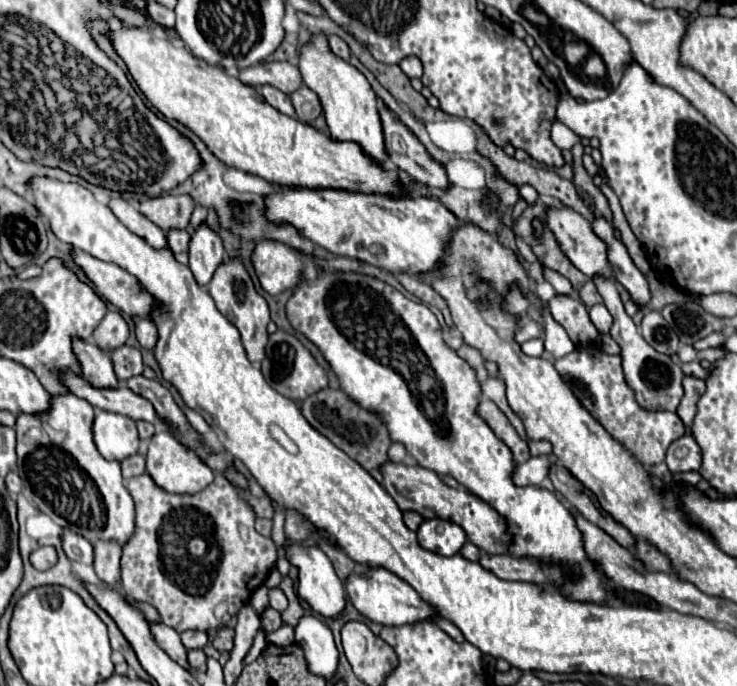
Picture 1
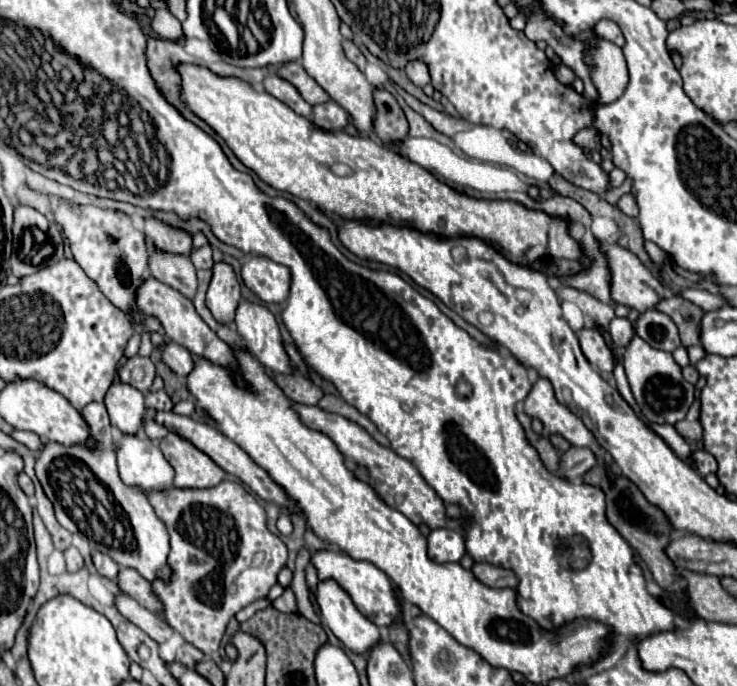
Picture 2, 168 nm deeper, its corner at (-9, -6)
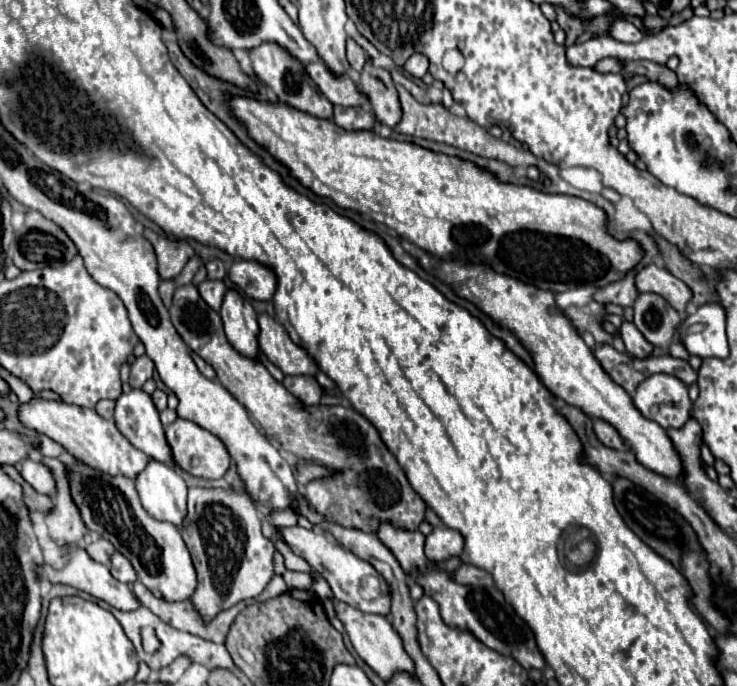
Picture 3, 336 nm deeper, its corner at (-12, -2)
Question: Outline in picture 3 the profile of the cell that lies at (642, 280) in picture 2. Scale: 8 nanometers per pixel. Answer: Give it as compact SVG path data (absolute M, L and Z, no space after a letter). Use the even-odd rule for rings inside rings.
M648 265L642 271L638 271L636 287L640 293L652 291L652 293L664 297L680 315L686 313L686 307L692 299L692 289L686 283L682 283L670 271L656 267L656 265Z

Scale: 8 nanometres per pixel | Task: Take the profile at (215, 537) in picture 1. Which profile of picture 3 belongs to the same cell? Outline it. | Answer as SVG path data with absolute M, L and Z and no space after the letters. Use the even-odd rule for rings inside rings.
M200 485L190 487L188 517L184 519L182 539L190 549L198 573L198 587L196 595L192 595L192 603L200 611L200 615L204 615L204 619L212 619L216 613L230 609L242 599L258 597L274 575L274 565L272 565L274 543L262 535L260 515L246 493L236 493L234 489L222 489L222 487L200 487Z

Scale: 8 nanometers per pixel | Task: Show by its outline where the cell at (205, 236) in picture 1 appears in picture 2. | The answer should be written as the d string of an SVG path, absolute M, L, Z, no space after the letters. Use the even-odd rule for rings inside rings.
M225 261L213 263L213 277L205 295L205 303L219 323L229 325L233 311L241 301L241 287L233 267Z

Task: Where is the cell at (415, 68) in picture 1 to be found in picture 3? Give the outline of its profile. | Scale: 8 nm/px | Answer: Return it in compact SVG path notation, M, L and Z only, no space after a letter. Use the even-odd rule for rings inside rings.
M414 53L406 63L404 63L404 71L410 73L412 77L422 77L428 71L428 59L420 53Z

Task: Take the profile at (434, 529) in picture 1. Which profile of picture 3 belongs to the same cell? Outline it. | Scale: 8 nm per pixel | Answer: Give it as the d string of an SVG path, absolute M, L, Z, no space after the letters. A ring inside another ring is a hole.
M436 527L428 537L426 537L426 557L430 561L444 561L448 557L458 557L462 553L464 539L458 531L448 529L448 527Z

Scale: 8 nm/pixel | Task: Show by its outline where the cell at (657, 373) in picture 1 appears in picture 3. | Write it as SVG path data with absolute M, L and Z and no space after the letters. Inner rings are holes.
M650 375L642 381L634 395L634 407L662 429L682 427L690 419L692 401L688 387L672 375Z

